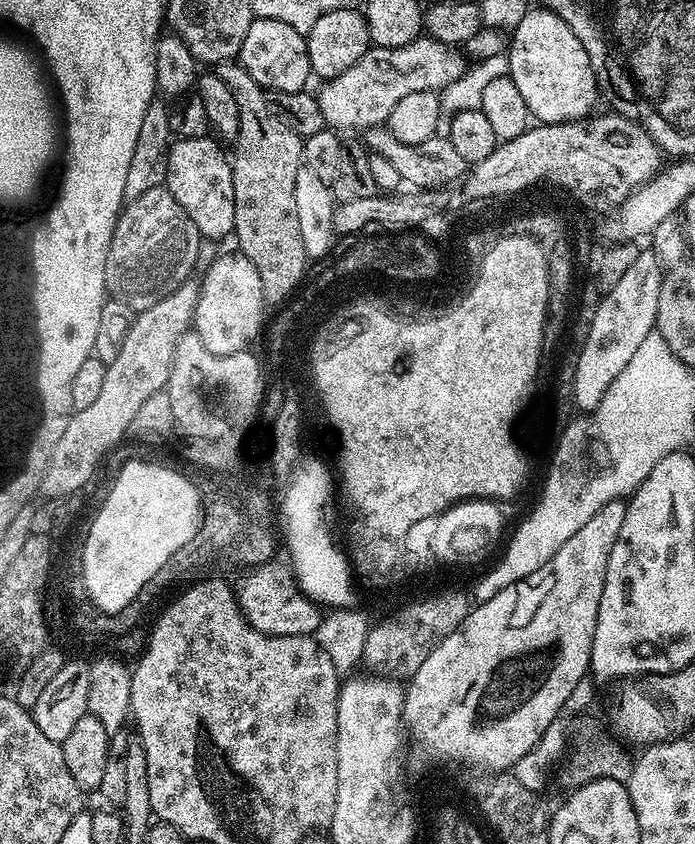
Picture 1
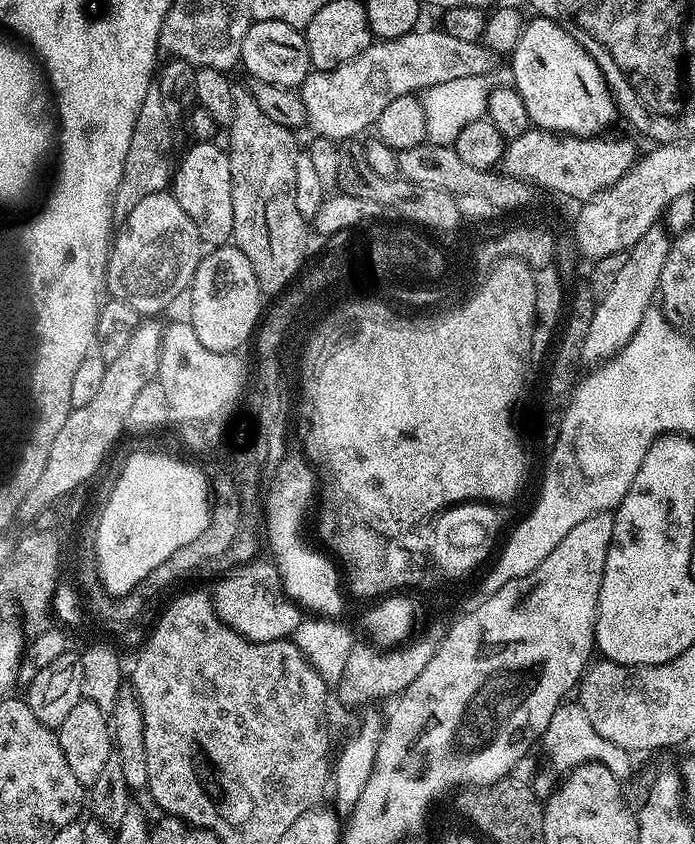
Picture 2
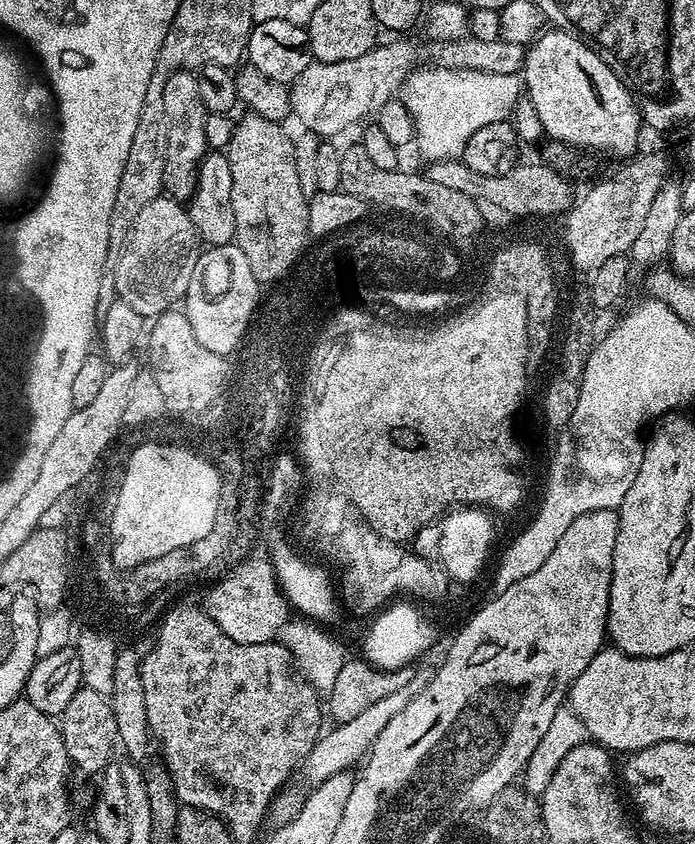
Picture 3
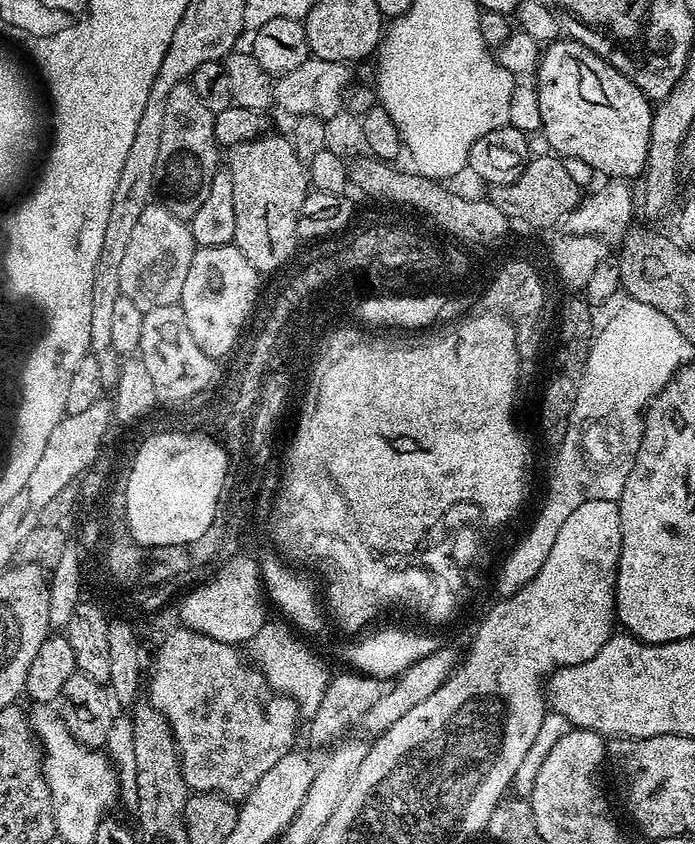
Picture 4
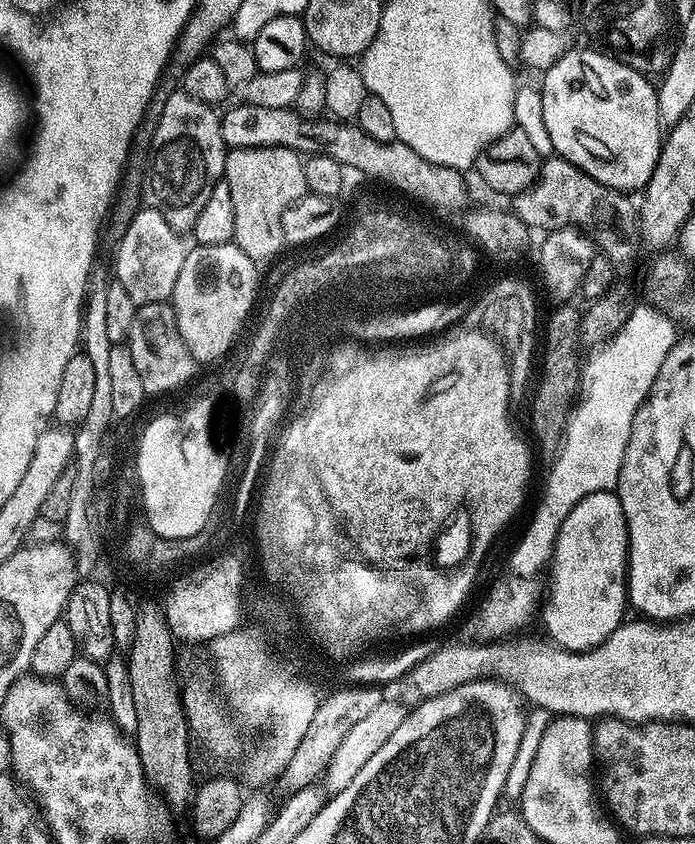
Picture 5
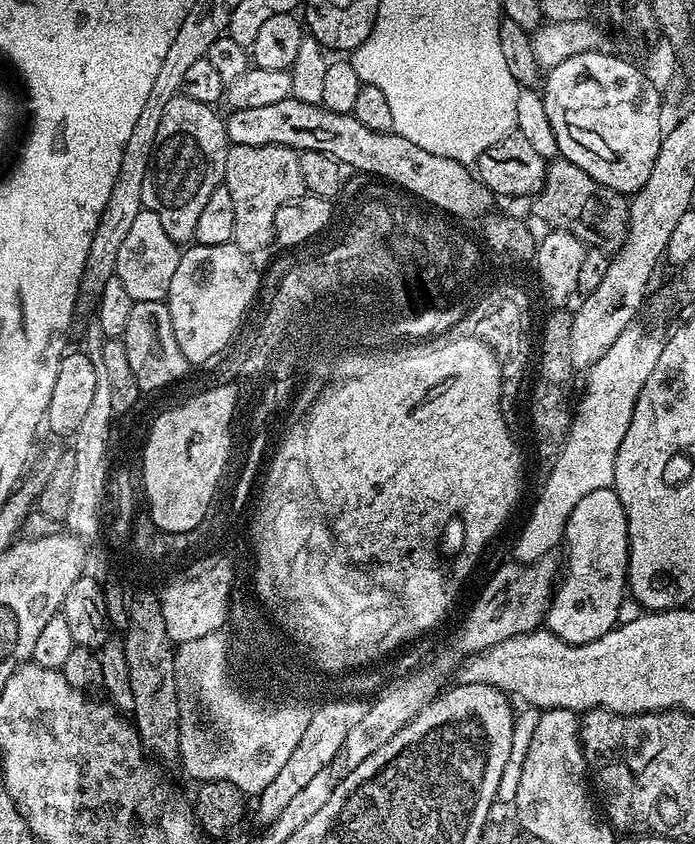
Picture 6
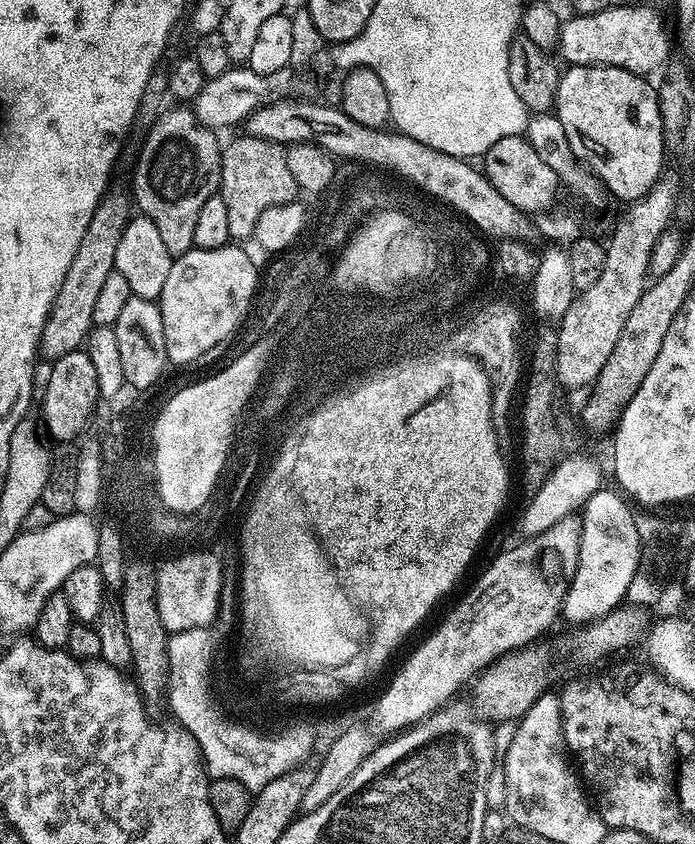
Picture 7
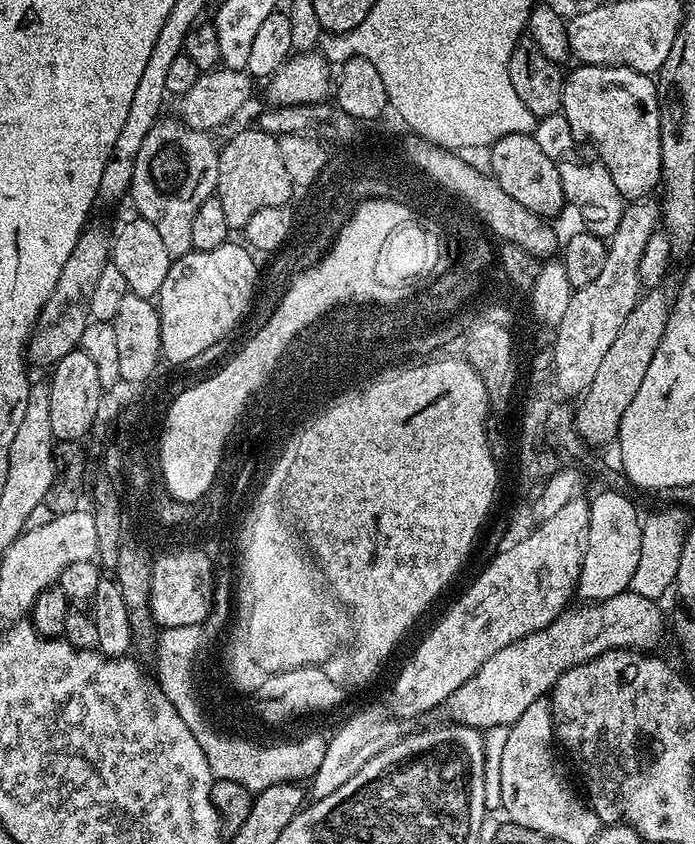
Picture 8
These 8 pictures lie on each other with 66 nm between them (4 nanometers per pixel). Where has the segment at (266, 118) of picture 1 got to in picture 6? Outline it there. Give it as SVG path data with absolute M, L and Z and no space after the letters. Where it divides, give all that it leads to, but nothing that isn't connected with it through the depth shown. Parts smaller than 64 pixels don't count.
M238 146L229 147L226 154L226 170L224 171L223 187L230 190L230 199L234 202L234 234L231 243L237 244L243 252L256 254L259 248L264 248L274 240L272 227L274 218L282 206L300 199L305 195L306 178L300 169L300 156L286 146Z

